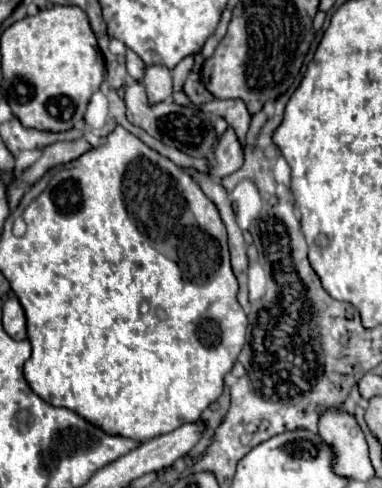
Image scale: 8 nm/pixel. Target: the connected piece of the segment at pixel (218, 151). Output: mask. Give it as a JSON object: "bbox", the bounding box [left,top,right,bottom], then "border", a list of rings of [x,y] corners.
{"bbox":[208,129,244,179],"border":[[[228,129],[222,135],[220,143],[216,145],[216,149],[214,149],[214,155],[210,159],[210,171],[208,173],[212,177],[222,179],[222,177],[238,171],[242,167],[242,161],[244,161],[244,149],[240,147],[234,131]]]}

